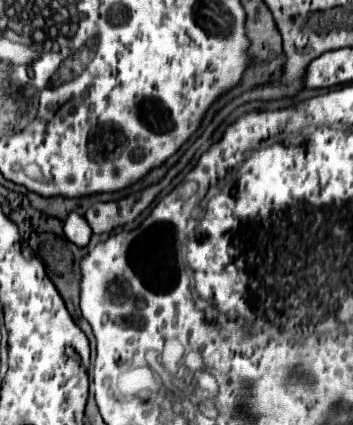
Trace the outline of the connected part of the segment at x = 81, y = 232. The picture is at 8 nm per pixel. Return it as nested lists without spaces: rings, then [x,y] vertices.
[[[70,213],[70,215],[66,217],[66,221],[64,221],[64,233],[66,233],[66,237],[68,237],[74,245],[78,245],[78,247],[86,247],[88,241],[90,241],[90,237],[92,237],[90,225],[88,225],[86,219],[80,217],[78,213]]]

